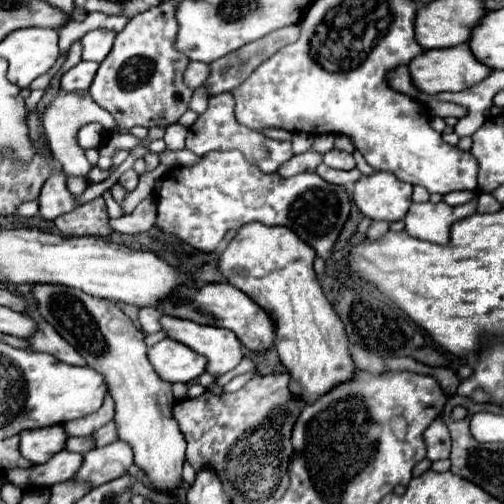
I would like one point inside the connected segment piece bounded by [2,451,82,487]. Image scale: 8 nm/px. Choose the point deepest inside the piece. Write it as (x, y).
(64, 465)

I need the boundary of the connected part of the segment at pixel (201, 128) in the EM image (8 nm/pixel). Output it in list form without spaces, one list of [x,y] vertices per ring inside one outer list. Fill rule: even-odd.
[[[220,93],[212,95],[208,101],[208,109],[196,119],[196,123],[190,127],[190,133],[186,137],[186,149],[196,155],[206,155],[210,151],[230,151],[238,149],[246,155],[248,163],[254,163],[264,173],[274,173],[282,163],[286,163],[294,153],[290,147],[290,141],[276,141],[268,139],[262,133],[248,129],[244,125],[236,123],[234,117],[234,99],[232,93]]]

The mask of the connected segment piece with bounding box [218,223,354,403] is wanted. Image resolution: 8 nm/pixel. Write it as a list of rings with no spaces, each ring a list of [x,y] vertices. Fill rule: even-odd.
[[[248,223],[238,229],[218,259],[220,273],[228,283],[244,291],[274,321],[274,347],[282,365],[292,375],[290,391],[304,399],[304,403],[316,401],[334,383],[338,385],[350,379],[354,371],[344,325],[316,281],[314,257],[316,253],[290,229]]]

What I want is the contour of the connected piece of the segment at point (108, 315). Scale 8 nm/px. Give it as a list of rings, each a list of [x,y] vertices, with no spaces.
[[[34,285],[32,297],[38,303],[38,311],[46,323],[50,323],[72,347],[78,349],[78,353],[88,361],[92,369],[104,375],[108,383],[108,391],[114,397],[116,403],[116,415],[114,421],[118,425],[118,439],[124,439],[132,445],[134,449],[134,459],[136,465],[144,471],[148,477],[150,485],[160,491],[160,493],[176,493],[182,483],[182,467],[186,461],[186,441],[178,429],[178,423],[172,417],[172,405],[174,405],[174,395],[172,395],[172,385],[162,381],[152,363],[146,357],[146,343],[144,343],[144,333],[134,327],[134,323],[120,311],[120,307],[108,299],[92,297],[80,289],[72,287],[62,287],[62,285]]]

